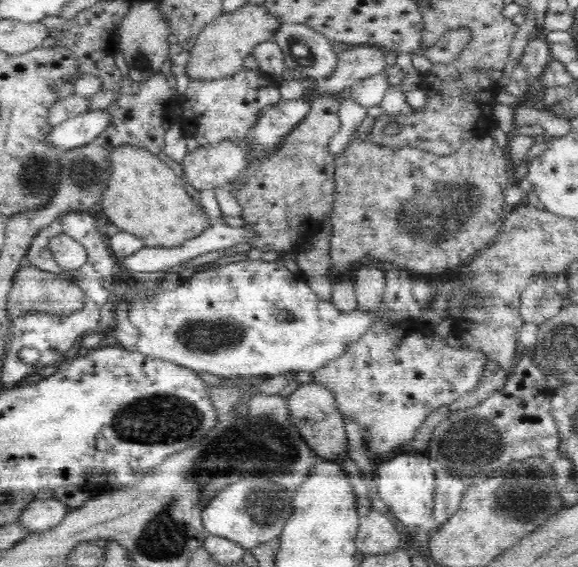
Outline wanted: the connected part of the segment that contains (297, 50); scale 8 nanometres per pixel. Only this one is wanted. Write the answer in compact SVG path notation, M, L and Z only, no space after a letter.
M299 23L281 24L273 36L273 41L282 50L286 68L302 80L308 83L319 81L328 77L336 68L339 46L314 28Z

